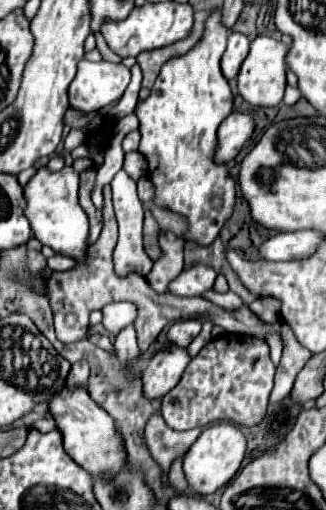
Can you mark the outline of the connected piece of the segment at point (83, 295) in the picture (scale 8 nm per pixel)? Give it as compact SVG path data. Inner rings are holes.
M107 184L103 187L103 231L101 231L97 243L87 249L83 263L79 263L75 269L69 269L63 273L53 273L51 279L47 281L49 303L53 309L53 315L55 315L55 331L57 331L59 341L75 343L75 341L83 339L89 329L89 313L93 309L103 309L111 301L131 301L137 307L135 329L137 329L137 339L139 339L141 347L145 347L145 349L157 339L157 335L163 331L163 327L167 327L169 323L175 323L179 319L183 321L183 319L193 319L193 317L207 317L215 325L223 327L225 331L261 337L261 339L265 339L265 333L271 329L279 331L279 323L271 323L271 325L261 323L245 305L241 305L239 309L233 309L233 311L225 311L223 307L217 307L201 297L183 299L183 297L169 295L169 293L159 295L147 285L147 279L137 273L131 273L127 277L115 275L113 249L115 249L116 243L117 221L115 221L113 209L111 209L111 186Z

